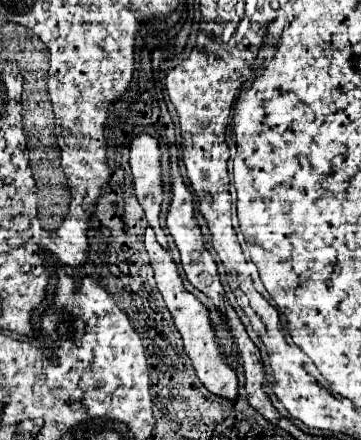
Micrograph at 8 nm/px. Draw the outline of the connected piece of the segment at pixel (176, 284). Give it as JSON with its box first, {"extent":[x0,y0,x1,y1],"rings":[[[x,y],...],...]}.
{"extent":[145,228,237,400],"rings":[[[147,228],[145,232],[145,248],[149,252],[149,258],[151,258],[151,266],[153,266],[153,272],[155,272],[155,280],[157,280],[157,288],[173,316],[173,322],[183,338],[183,344],[185,344],[185,352],[187,356],[191,358],[193,362],[193,368],[199,376],[199,380],[203,382],[203,386],[211,392],[211,394],[217,394],[217,396],[223,396],[223,398],[229,398],[233,400],[237,396],[237,378],[235,378],[235,370],[231,368],[229,364],[229,358],[223,354],[223,348],[217,344],[217,336],[215,336],[215,330],[213,330],[213,322],[209,318],[209,310],[193,296],[185,290],[183,286],[183,280],[177,272],[177,266],[171,258],[171,252],[165,250],[163,246],[159,246],[159,242],[155,240],[155,234],[153,234],[153,228]]]}

